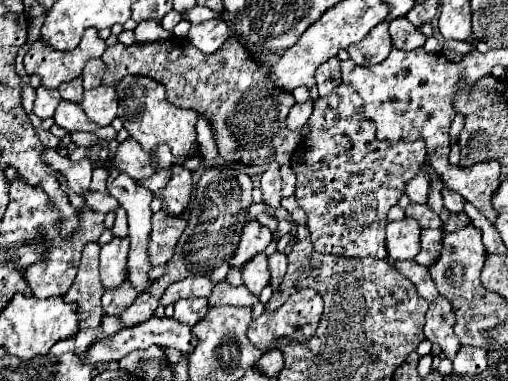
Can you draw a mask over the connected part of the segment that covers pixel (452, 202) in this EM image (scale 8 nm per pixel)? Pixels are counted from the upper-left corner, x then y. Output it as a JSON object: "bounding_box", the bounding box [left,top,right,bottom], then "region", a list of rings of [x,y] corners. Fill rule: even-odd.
{"bounding_box":[443,190,465,214],"region":[[[443,190],[443,200],[445,200],[445,210],[451,214],[463,214],[463,204],[465,198],[461,194],[455,194],[451,190]]]}

